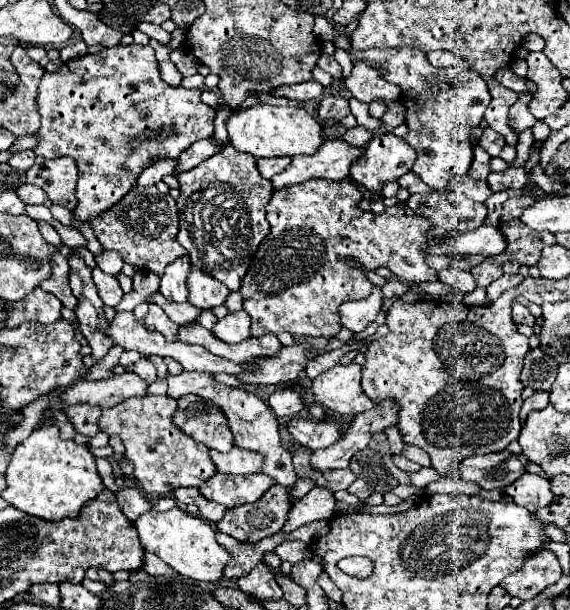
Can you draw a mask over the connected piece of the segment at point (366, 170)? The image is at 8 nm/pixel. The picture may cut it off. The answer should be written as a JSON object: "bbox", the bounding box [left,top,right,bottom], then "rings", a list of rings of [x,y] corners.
{"bbox":[350,134,416,202],"rings":[[[394,134],[376,136],[376,138],[372,138],[372,140],[368,142],[366,152],[364,152],[364,156],[358,160],[358,164],[354,164],[354,166],[350,168],[350,178],[352,178],[354,182],[358,182],[360,186],[364,186],[364,188],[372,194],[372,198],[370,198],[370,202],[372,202],[372,200],[376,200],[376,198],[380,196],[382,186],[384,186],[386,182],[394,182],[394,180],[398,180],[400,176],[404,176],[406,172],[410,172],[414,160],[416,160],[416,152],[414,152],[402,138],[398,138],[398,136],[394,136]]]}

